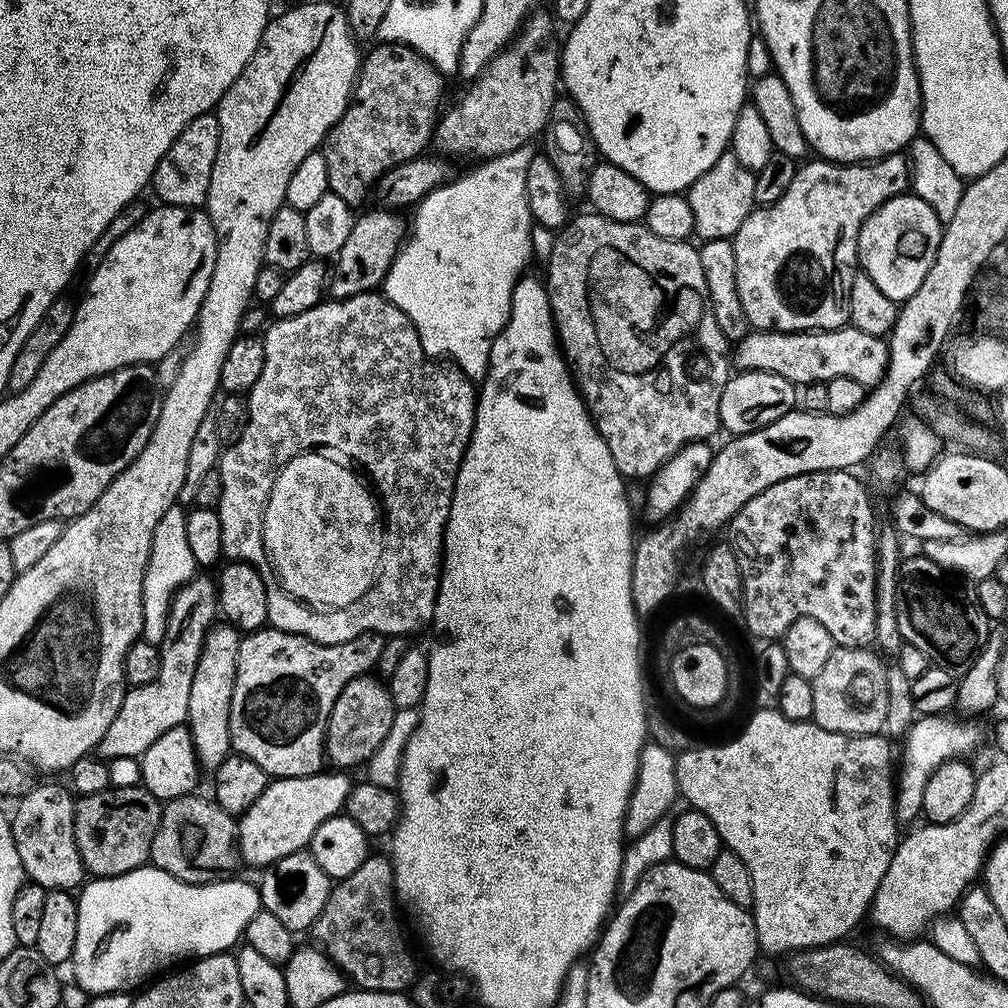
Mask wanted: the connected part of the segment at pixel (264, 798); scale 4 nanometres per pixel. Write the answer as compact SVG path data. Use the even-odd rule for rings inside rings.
M321 770L313 776L273 779L266 790L262 790L258 802L238 818L236 847L239 859L264 870L286 858L286 854L305 851L310 838L314 838L314 830L318 830L326 818L341 815L353 786L353 781L344 776L347 775L340 770Z

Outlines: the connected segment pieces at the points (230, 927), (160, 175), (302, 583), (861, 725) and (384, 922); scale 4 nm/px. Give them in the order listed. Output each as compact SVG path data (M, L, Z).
M151 866L135 868L121 876L89 879L79 889L76 902L78 938L74 942L74 954L70 961L70 969L76 975L73 976L75 984L89 994L128 992L132 988L139 989L147 976L155 977L171 969L171 964L183 956L199 958L235 949L250 918L262 911L259 887L248 880L236 879L213 880L210 884L187 884L166 874L166 870Z
M215 114L194 118L174 138L174 146L166 150L166 154L158 162L156 173L150 181L151 191L156 191L160 204L173 204L187 208L204 208L208 202L210 186L210 170L214 170L214 158L218 158L218 138L220 127Z
M313 450L304 452L302 455L296 455L280 468L276 475L274 486L271 487L270 498L267 500L266 510L263 516L263 544L267 551L268 560L272 564L272 568L284 585L286 591L297 600L310 604L313 607L319 607L327 610L329 608L345 608L360 600L362 594L372 588L373 582L376 580L376 573L379 571L381 554L384 546L383 523L380 510L375 495L364 486L365 481L356 476L358 475L349 465L344 466L339 459L332 459L327 453Z
M833 647L830 658L826 658L826 666L822 666L822 671L812 679L814 723L822 730L847 736L874 736L883 733L888 705L888 668L883 662L885 663L871 647Z
M369 854L345 880L333 883L322 914L312 925L315 943L336 963L337 968L365 992L407 993L418 979L416 960L404 941L400 925L392 861L387 855Z

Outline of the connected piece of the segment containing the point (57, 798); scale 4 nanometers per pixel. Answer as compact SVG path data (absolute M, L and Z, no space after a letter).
M37 783L24 796L19 797L15 801L16 809L10 812L12 837L14 838L14 850L18 850L18 858L24 867L25 877L31 883L49 890L53 888L76 890L86 880L84 863L78 854L78 846L74 842L74 810L76 809L76 800L73 793L63 783L60 784Z

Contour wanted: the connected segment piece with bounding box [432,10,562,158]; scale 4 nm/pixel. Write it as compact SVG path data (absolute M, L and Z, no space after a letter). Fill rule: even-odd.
M537 10L528 15L516 37L467 85L468 92L461 94L460 101L449 112L447 109L437 120L436 131L432 133L432 144L439 155L445 158L501 156L510 154L510 150L518 150L523 144L532 144L535 136L537 139L543 133L548 127L550 110L558 99L558 85L561 83L562 44L558 36L556 40L556 28L558 29L558 24L551 11Z

